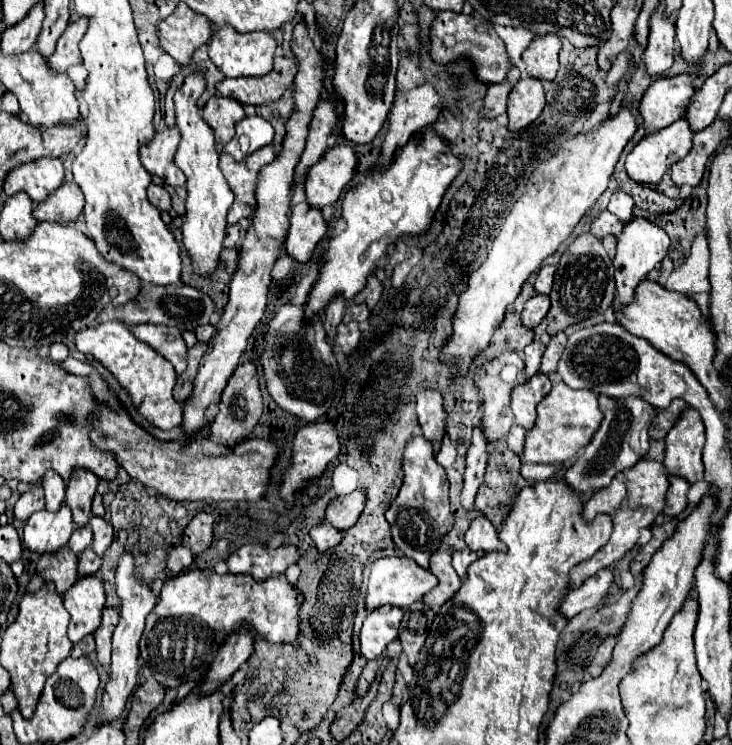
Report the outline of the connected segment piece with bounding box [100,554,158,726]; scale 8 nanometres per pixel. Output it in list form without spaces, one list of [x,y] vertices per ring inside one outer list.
[[[124,554],[120,558],[118,570],[116,570],[116,590],[118,596],[122,598],[122,606],[120,606],[120,622],[114,630],[112,636],[112,662],[110,662],[110,676],[108,676],[108,684],[104,688],[102,694],[102,704],[100,704],[100,724],[110,724],[114,720],[120,718],[120,714],[126,708],[128,698],[132,696],[136,684],[138,684],[138,642],[144,630],[144,620],[146,616],[152,612],[152,608],[156,606],[156,596],[152,594],[152,590],[148,588],[148,584],[140,578],[134,576],[134,558],[132,554]]]

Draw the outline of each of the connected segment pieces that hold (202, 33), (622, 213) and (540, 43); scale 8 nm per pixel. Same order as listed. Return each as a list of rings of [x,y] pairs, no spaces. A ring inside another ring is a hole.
[[[180,2],[168,18],[158,24],[160,46],[168,52],[180,66],[192,64],[192,54],[212,38],[212,26],[200,14],[188,10]]]
[[[618,190],[618,192],[612,194],[610,204],[608,204],[608,210],[610,210],[616,218],[620,218],[624,224],[628,224],[628,220],[632,218],[632,208],[634,208],[634,202],[632,202],[632,198],[630,198],[626,192]]]
[[[556,34],[536,36],[522,54],[528,74],[536,80],[554,80],[558,72],[560,46],[562,44]]]

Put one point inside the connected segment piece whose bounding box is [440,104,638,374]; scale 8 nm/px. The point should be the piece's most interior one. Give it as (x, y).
(560, 190)

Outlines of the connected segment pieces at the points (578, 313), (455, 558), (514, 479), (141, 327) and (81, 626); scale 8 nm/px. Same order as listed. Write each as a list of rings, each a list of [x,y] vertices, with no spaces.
[[[580,234],[568,250],[562,254],[558,266],[556,266],[556,276],[554,276],[554,286],[550,292],[552,308],[546,314],[548,328],[546,332],[550,336],[564,332],[568,326],[578,324],[590,316],[604,314],[614,300],[614,282],[612,282],[614,266],[612,260],[606,256],[606,250],[602,242],[592,236],[592,234]]]
[[[470,548],[458,550],[458,552],[452,554],[452,566],[454,566],[454,570],[458,572],[458,576],[464,578],[464,576],[466,576],[466,568],[470,566],[470,562],[478,560],[480,556],[484,556],[484,552],[480,552],[480,550],[478,550],[478,552],[472,552]]]
[[[500,440],[492,450],[490,450],[490,458],[488,458],[488,466],[486,466],[486,474],[484,474],[484,484],[480,486],[478,494],[476,494],[476,510],[480,510],[496,528],[502,528],[506,516],[508,516],[508,510],[512,508],[516,496],[520,494],[520,490],[524,486],[530,486],[530,482],[526,478],[522,478],[520,474],[520,456],[514,454],[504,440]]]
[[[138,324],[132,328],[132,334],[152,346],[160,356],[164,356],[178,374],[186,370],[186,344],[180,330],[174,326],[156,326],[156,324]]]
[[[94,574],[78,578],[64,592],[64,606],[70,612],[72,620],[68,626],[68,638],[72,642],[82,640],[100,626],[100,614],[106,606],[106,596],[102,580]]]

